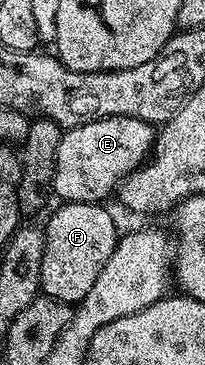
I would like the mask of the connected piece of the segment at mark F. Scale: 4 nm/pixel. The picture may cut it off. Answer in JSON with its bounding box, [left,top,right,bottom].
[40,203,118,305]

